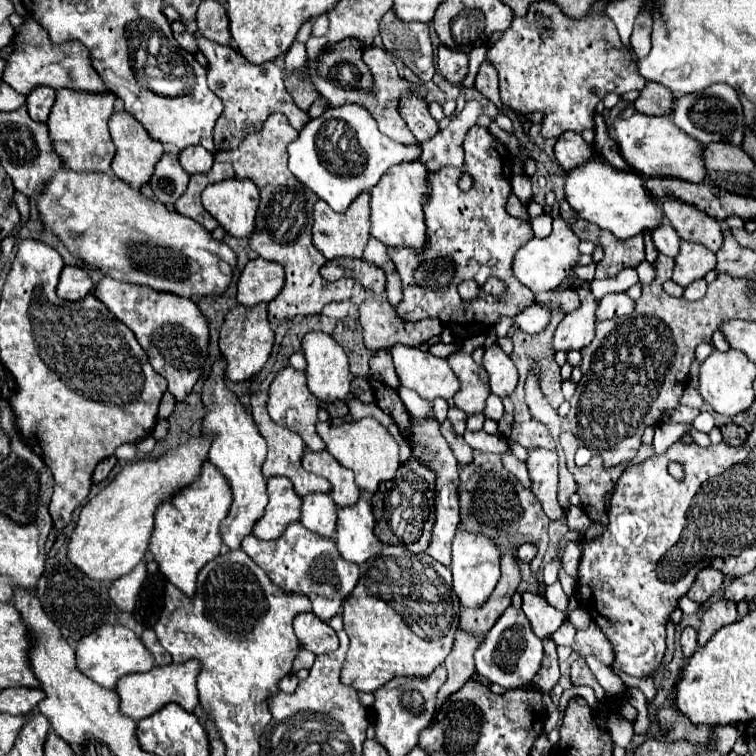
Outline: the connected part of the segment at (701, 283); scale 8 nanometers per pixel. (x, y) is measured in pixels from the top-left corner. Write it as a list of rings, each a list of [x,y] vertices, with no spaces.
[[[699,279],[699,281],[693,281],[693,283],[685,289],[683,297],[689,299],[689,301],[697,301],[697,299],[701,299],[701,297],[705,295],[705,291],[707,291],[707,283],[705,283],[705,279]]]

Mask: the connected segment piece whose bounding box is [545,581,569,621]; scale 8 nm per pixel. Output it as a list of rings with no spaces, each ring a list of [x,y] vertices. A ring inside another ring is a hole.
[[[559,581],[547,587],[547,591],[545,591],[545,599],[547,599],[555,609],[563,611],[563,613],[565,613],[565,621],[569,621],[569,613],[567,613],[569,597],[563,593],[563,589],[561,589],[561,583],[559,583]]]

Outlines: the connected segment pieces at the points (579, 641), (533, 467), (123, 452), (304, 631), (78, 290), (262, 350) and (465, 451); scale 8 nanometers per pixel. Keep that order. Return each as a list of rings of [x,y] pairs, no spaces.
[[[591,621],[591,625],[587,629],[581,629],[575,633],[575,643],[573,643],[573,651],[581,657],[587,655],[595,655],[597,659],[601,659],[603,663],[611,665],[613,661],[613,649],[609,639],[603,635],[603,631]]]
[[[531,449],[527,469],[531,475],[531,491],[541,501],[543,511],[551,521],[557,521],[565,515],[565,509],[557,501],[557,453],[547,449]]]
[[[129,443],[129,445],[117,447],[115,457],[117,457],[119,461],[131,461],[131,459],[135,459],[135,453],[137,453],[137,447],[135,447],[133,443]]]
[[[303,613],[295,617],[295,635],[301,647],[315,655],[333,653],[339,647],[337,633],[313,613]]]
[[[67,265],[61,273],[57,295],[67,301],[77,301],[77,299],[83,299],[91,289],[93,289],[93,281],[87,269],[77,267],[77,265]]]
[[[265,303],[255,305],[255,307],[243,307],[243,305],[233,307],[225,315],[225,323],[221,327],[221,337],[219,337],[219,349],[227,363],[225,377],[229,381],[237,383],[237,381],[245,381],[245,379],[253,377],[255,373],[259,373],[271,355],[273,337],[275,335],[267,321],[267,305]]]
[[[447,419],[443,425],[441,425],[441,435],[447,439],[451,451],[455,453],[459,465],[467,465],[469,461],[473,461],[473,449],[465,443],[465,439],[461,435],[457,435],[451,427],[451,421]]]

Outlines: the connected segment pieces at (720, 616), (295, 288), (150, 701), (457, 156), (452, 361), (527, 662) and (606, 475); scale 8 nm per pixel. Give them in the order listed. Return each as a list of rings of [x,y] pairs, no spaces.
[[[719,599],[719,601],[709,603],[709,607],[701,615],[701,627],[699,627],[699,633],[697,633],[699,647],[703,647],[721,627],[735,623],[737,619],[739,619],[737,607],[731,601]]]
[[[273,113],[265,125],[257,133],[245,137],[237,149],[215,153],[215,161],[231,163],[239,179],[253,181],[261,191],[257,227],[249,239],[249,245],[263,259],[275,261],[285,269],[285,287],[279,297],[269,303],[269,321],[273,325],[295,319],[297,315],[317,315],[327,303],[351,299],[351,289],[355,285],[353,279],[329,283],[319,275],[319,269],[325,265],[325,257],[311,241],[313,205],[319,201],[319,197],[301,185],[287,167],[287,145],[295,141],[297,135],[299,133],[289,125],[283,113]]]
[[[197,659],[185,661],[185,663],[169,663],[161,667],[153,667],[147,673],[139,675],[125,675],[117,683],[117,693],[121,697],[121,713],[131,717],[133,721],[141,721],[167,703],[177,703],[185,711],[195,711],[197,703],[197,673],[201,671],[201,663]]]
[[[467,101],[465,109],[451,119],[451,123],[439,131],[433,139],[421,143],[419,161],[427,167],[429,173],[435,173],[441,167],[463,165],[463,139],[467,131],[477,123],[477,117],[483,113],[483,107],[477,101]]]
[[[485,333],[476,334],[467,339],[457,353],[447,357],[453,373],[461,381],[461,391],[453,397],[455,407],[467,415],[483,413],[485,401],[491,393],[489,391],[489,375],[485,373],[483,365],[477,365],[472,357],[472,352],[477,347],[484,345],[485,340]]]
[[[515,607],[505,609],[505,613],[499,617],[499,621],[487,633],[487,639],[475,651],[477,673],[505,689],[529,685],[541,667],[541,659],[543,659],[543,643],[531,631],[531,623],[525,617],[525,613]]]
[[[565,433],[561,437],[561,445],[563,445],[565,453],[567,453],[567,467],[569,467],[571,475],[575,477],[575,481],[579,483],[577,495],[581,497],[585,513],[589,515],[591,521],[597,521],[603,527],[607,525],[605,495],[613,489],[613,485],[617,483],[617,479],[621,477],[621,473],[627,467],[637,465],[637,463],[641,463],[643,459],[647,459],[647,457],[651,457],[655,453],[653,445],[641,445],[641,449],[639,449],[639,453],[637,453],[637,457],[633,461],[621,463],[621,465],[617,465],[613,469],[605,469],[601,457],[597,457],[597,455],[585,467],[577,467],[575,461],[573,461],[573,435]]]

